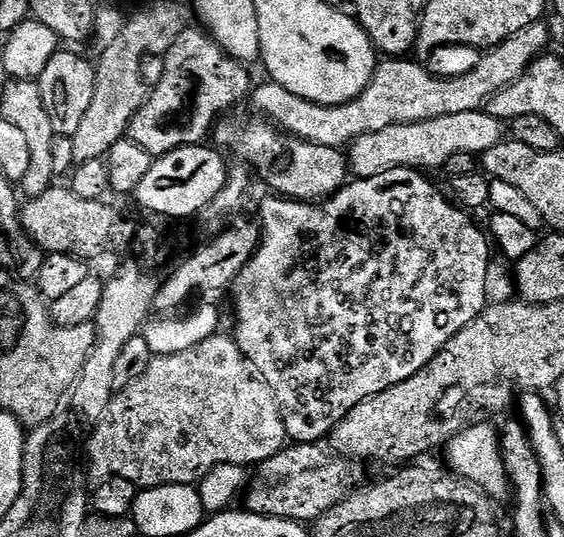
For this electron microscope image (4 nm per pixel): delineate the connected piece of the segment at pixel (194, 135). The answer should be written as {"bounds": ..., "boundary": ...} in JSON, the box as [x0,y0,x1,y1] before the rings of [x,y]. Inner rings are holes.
{"bounds":[128,28,252,159],"boundary":[[[188,28],[176,36],[176,44],[168,48],[168,52],[161,59],[162,71],[158,74],[158,83],[153,83],[152,89],[146,95],[146,103],[132,116],[132,124],[128,136],[144,152],[150,154],[151,159],[164,157],[166,153],[185,146],[201,146],[211,137],[216,123],[223,116],[229,115],[237,102],[247,101],[252,90],[252,81],[245,65],[237,58],[231,58],[224,52],[224,48],[205,29]]]}

